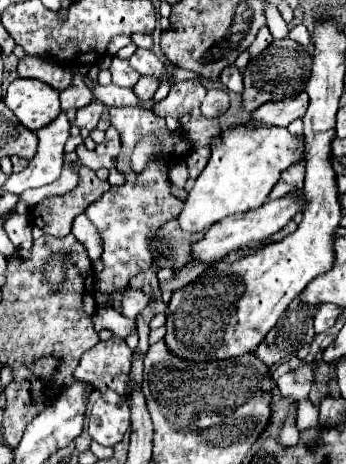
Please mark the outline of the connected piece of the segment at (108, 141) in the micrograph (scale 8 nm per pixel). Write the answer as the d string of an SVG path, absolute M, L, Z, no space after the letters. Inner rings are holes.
M108 128L104 142L96 146L96 152L98 152L98 154L108 154L108 156L116 158L116 156L118 156L118 150L120 150L120 136L118 136L118 130Z

